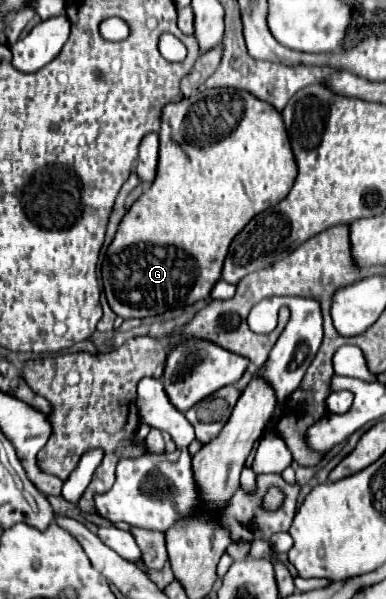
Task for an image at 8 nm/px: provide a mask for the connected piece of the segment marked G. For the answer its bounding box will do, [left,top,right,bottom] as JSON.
[102,88,298,318]

